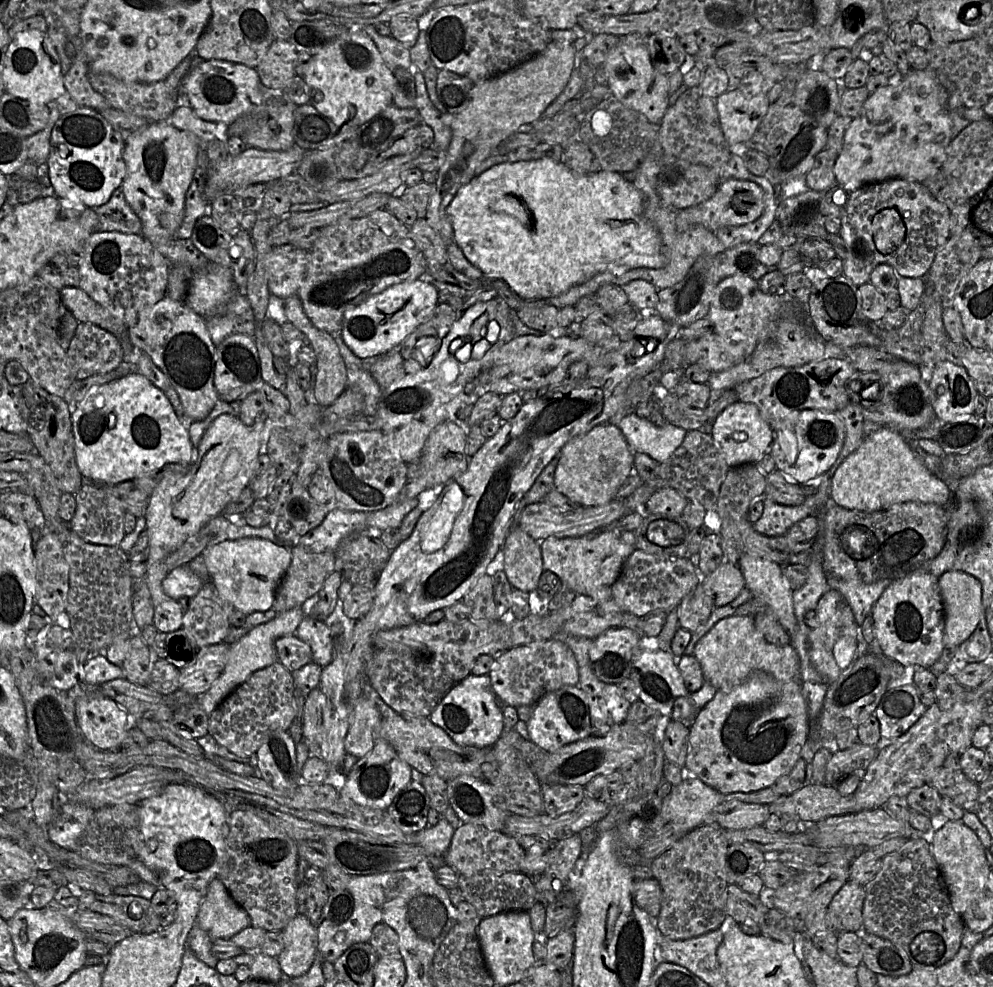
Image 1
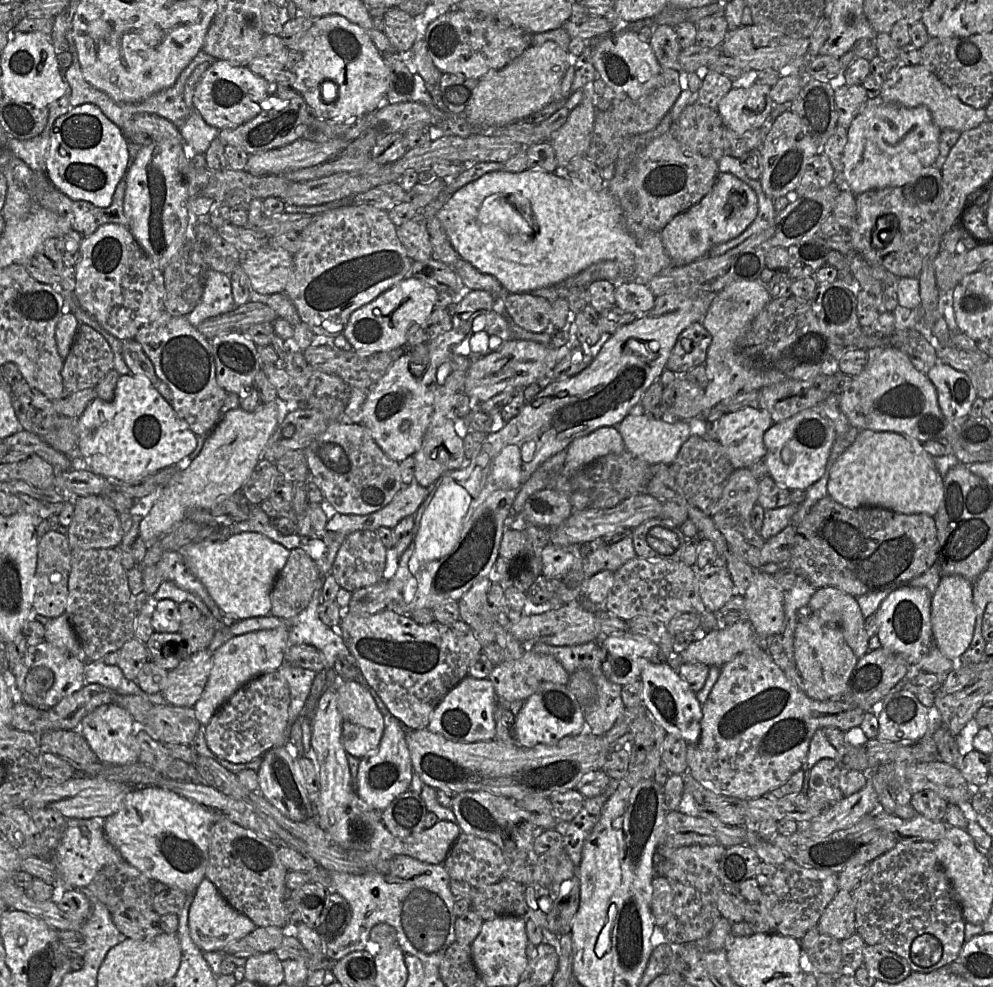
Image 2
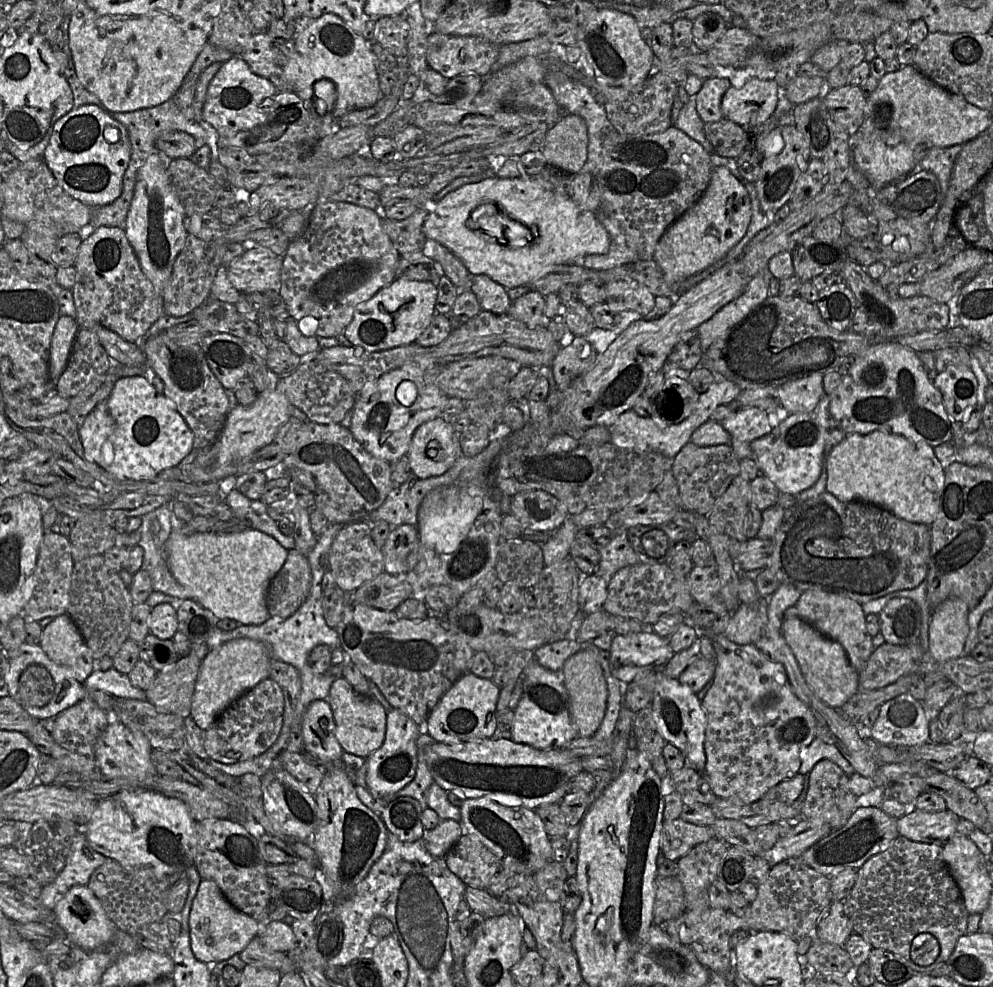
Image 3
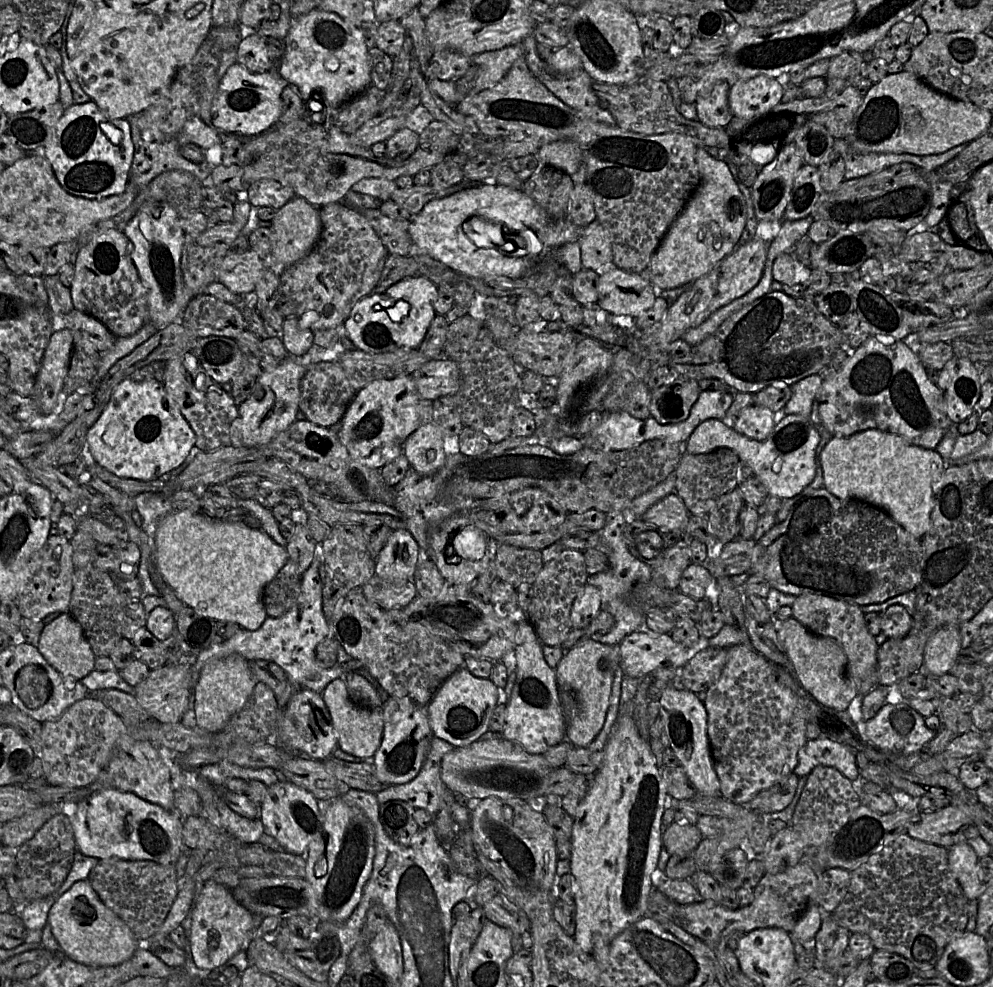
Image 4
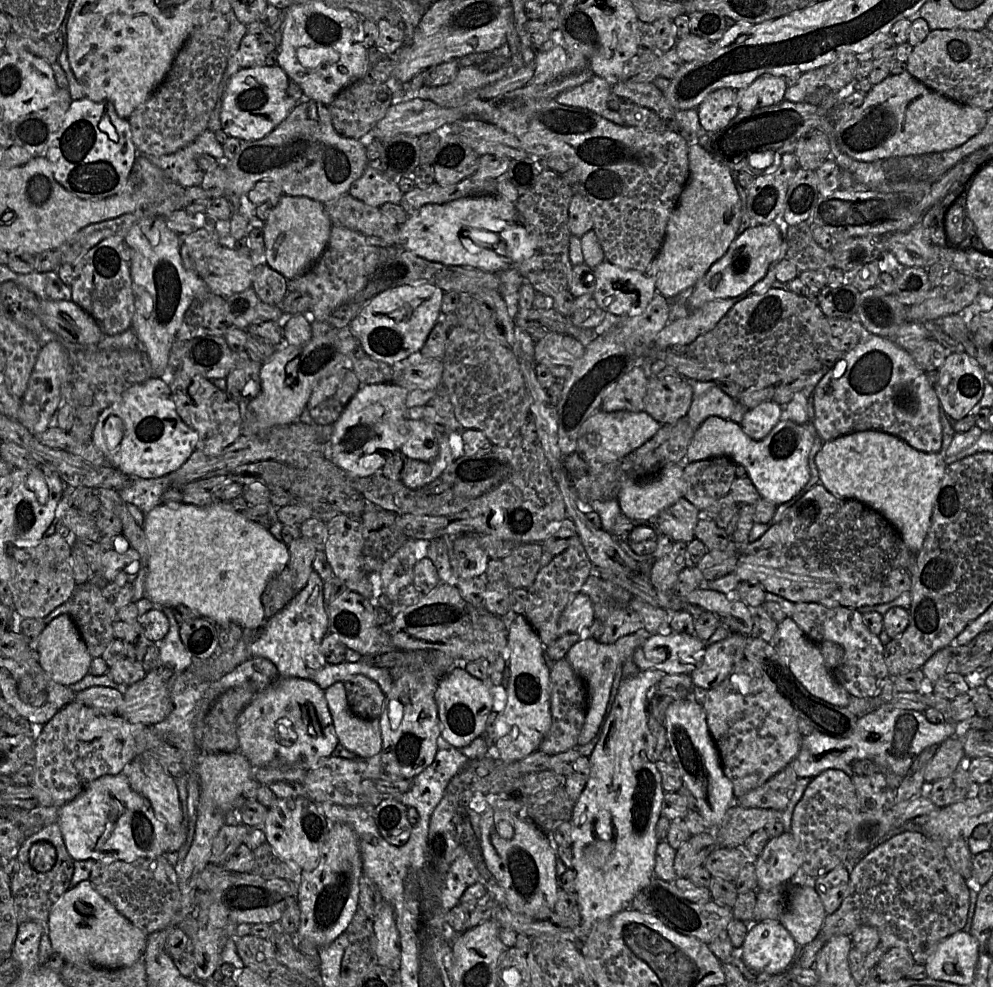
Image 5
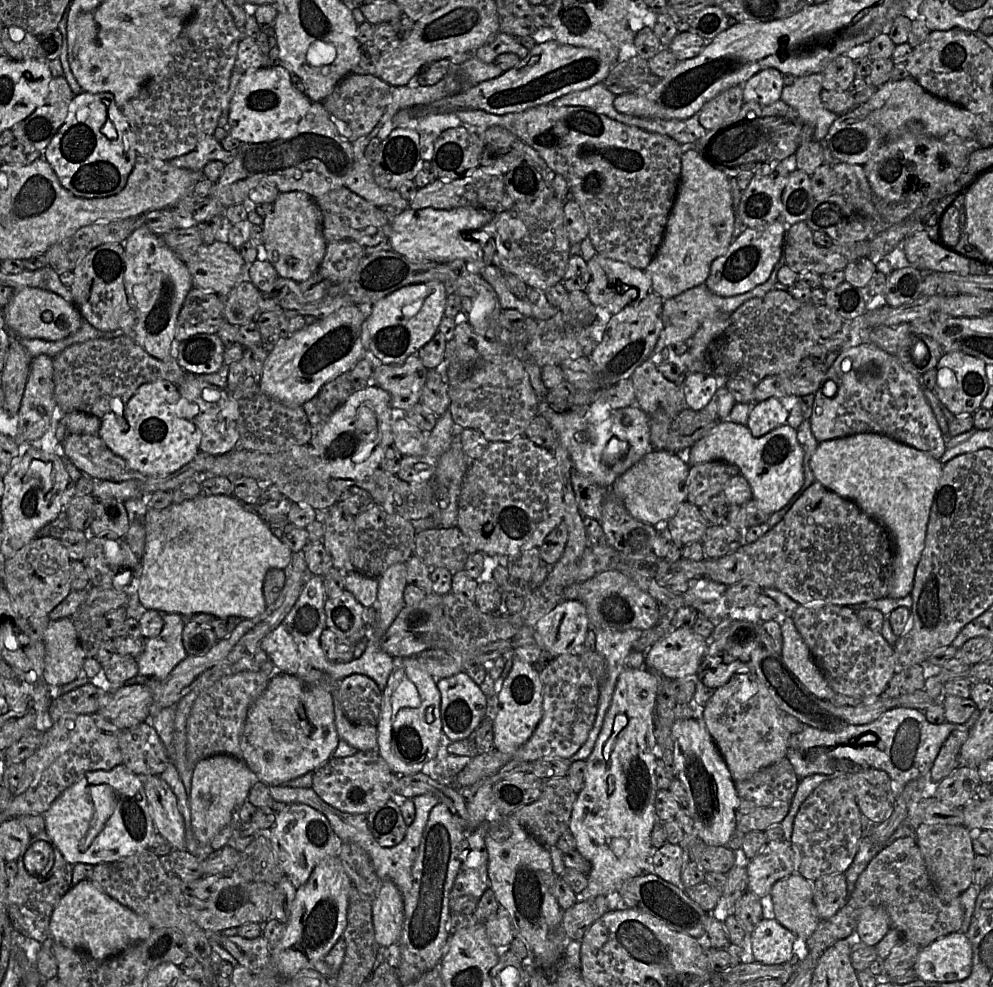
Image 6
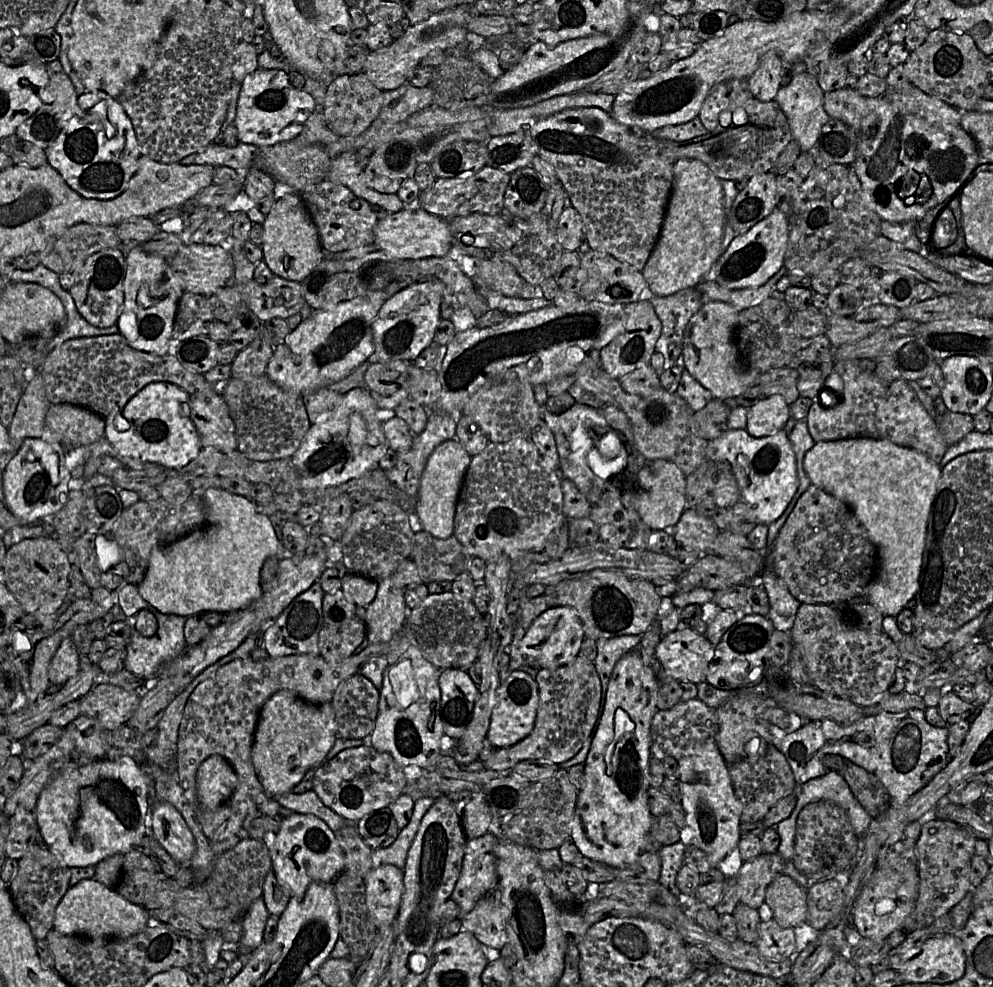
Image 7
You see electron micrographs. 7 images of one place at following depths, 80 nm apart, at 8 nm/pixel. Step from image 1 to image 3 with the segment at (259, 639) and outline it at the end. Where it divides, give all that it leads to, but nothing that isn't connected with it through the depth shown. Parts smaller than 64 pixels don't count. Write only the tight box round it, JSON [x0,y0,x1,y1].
[191,638,272,730]

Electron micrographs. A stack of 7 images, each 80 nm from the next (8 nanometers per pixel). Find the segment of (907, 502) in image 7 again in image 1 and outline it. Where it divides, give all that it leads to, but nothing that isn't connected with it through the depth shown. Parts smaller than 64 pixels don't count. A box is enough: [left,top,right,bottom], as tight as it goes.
[831,427,951,512]

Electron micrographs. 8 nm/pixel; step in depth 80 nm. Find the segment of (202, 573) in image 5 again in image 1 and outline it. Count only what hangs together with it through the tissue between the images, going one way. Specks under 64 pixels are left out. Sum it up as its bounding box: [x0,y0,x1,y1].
[200,537,292,614]

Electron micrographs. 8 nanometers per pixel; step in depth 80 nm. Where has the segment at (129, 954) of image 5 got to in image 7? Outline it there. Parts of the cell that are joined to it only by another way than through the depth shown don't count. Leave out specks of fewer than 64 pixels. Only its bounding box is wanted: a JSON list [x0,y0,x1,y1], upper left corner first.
[53,879,149,941]

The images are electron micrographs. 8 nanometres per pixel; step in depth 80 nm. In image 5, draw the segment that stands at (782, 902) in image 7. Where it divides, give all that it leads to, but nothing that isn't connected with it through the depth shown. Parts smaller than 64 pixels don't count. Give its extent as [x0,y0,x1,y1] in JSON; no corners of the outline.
[779,885,826,947]

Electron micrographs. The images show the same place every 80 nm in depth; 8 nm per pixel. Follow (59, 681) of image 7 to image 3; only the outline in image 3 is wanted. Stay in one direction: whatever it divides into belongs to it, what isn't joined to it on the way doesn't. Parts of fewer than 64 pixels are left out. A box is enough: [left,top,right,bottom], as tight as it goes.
[39,613,95,683]

